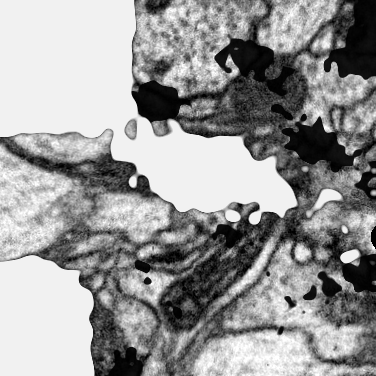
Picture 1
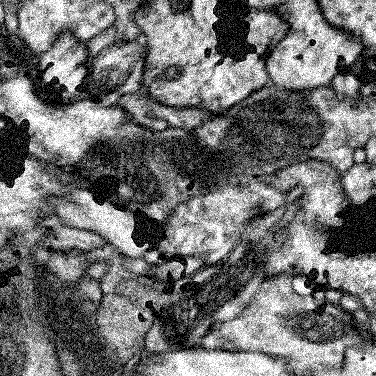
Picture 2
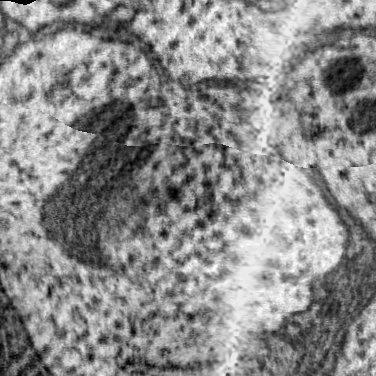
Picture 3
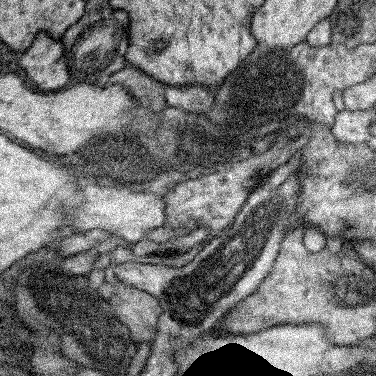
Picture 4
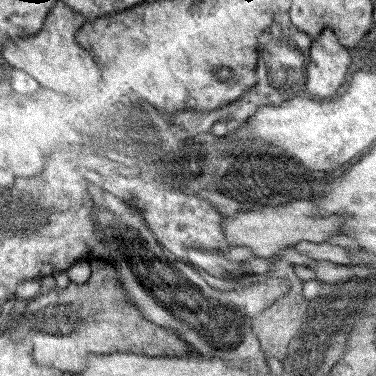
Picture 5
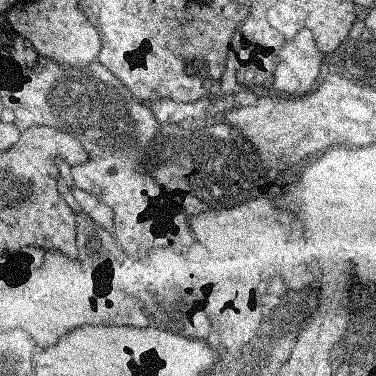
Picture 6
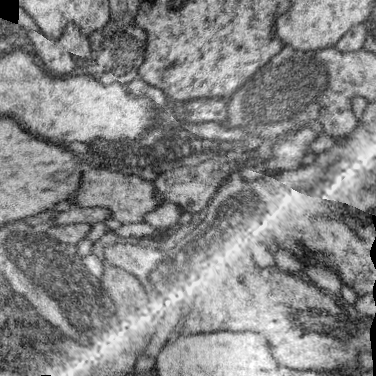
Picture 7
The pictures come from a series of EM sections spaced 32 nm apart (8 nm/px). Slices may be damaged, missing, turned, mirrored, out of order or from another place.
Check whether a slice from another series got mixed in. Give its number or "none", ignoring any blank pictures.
3

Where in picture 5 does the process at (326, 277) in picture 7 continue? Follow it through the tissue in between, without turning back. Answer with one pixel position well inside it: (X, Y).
(28, 289)

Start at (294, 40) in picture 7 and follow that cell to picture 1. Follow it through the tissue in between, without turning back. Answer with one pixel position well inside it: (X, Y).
(295, 15)

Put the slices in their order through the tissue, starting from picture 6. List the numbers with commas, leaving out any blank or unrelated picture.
6, 2, 5, 4, 1, 7

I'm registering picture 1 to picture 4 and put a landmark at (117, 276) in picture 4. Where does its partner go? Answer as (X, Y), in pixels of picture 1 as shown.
(116, 282)

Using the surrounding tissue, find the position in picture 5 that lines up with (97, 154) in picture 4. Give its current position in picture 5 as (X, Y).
(280, 172)

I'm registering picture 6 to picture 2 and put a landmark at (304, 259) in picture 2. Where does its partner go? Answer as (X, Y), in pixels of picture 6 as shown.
(34, 227)

